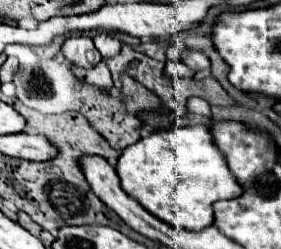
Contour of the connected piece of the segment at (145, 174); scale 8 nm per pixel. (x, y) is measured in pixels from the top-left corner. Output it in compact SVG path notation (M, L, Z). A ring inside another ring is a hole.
M203 124L179 126L175 130L161 130L143 136L121 152L115 170L123 190L147 212L185 230L207 228L213 224L211 204L237 198L243 192Z

